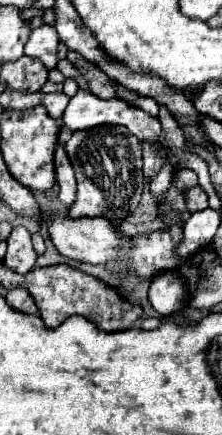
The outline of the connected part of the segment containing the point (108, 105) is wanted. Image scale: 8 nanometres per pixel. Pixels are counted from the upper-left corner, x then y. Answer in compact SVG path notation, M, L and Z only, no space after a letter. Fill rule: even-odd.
M78 91L66 111L64 111L64 117L62 117L64 125L68 131L82 131L82 129L90 129L90 127L96 127L96 125L124 125L128 127L140 141L158 141L160 137L160 121L156 117L152 117L150 113L126 103L124 99L100 99L96 97L94 93L90 91Z

